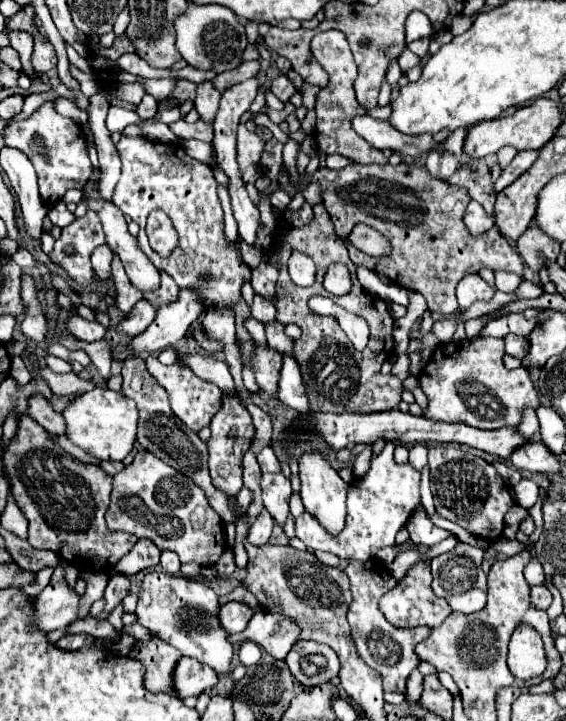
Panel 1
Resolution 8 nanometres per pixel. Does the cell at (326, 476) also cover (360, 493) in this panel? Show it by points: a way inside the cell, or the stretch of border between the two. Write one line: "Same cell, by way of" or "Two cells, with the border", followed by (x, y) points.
Two cells, with the border (306, 511), (332, 537), (339, 536), (346, 524), (347, 494), (350, 493), (351, 484)

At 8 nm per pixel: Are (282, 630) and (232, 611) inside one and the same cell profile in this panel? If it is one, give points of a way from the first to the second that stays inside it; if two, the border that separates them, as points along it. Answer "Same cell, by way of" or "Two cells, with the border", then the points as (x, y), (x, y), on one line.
Two cells, with the border (228, 635), (234, 635), (243, 632), (243, 630), (245, 630), (245, 628), (247, 627), (249, 620), (252, 618), (254, 612)

